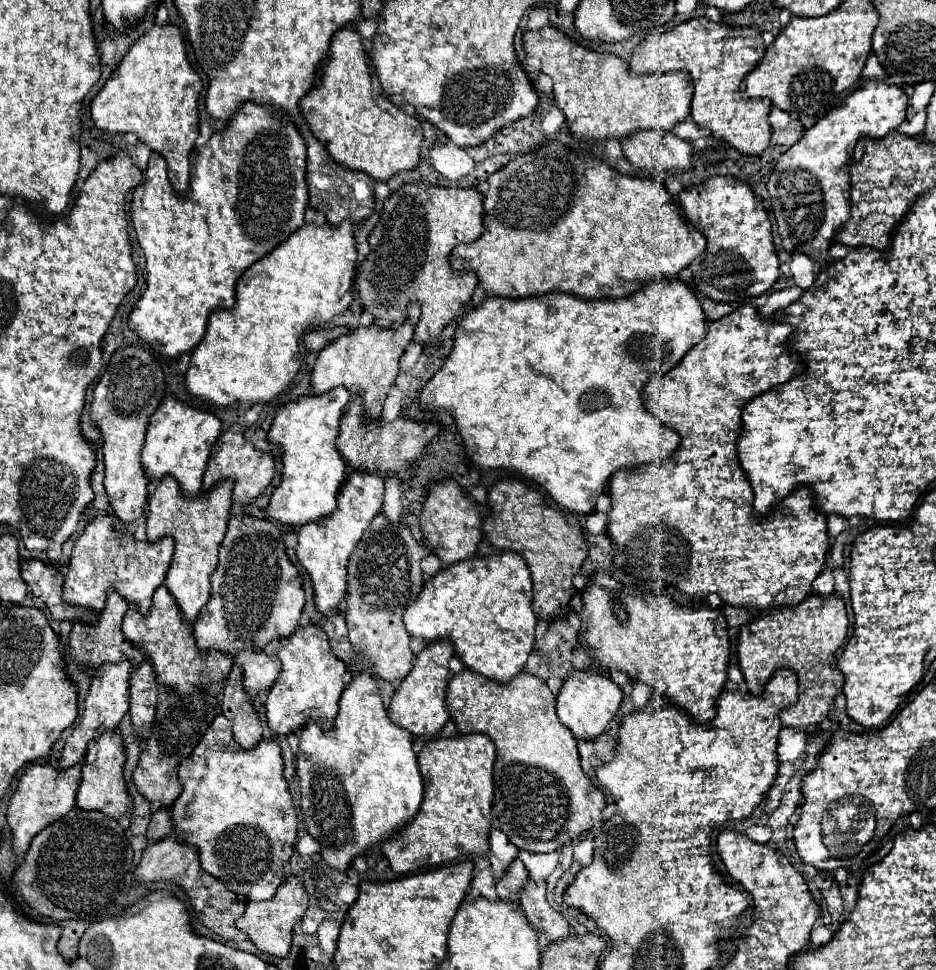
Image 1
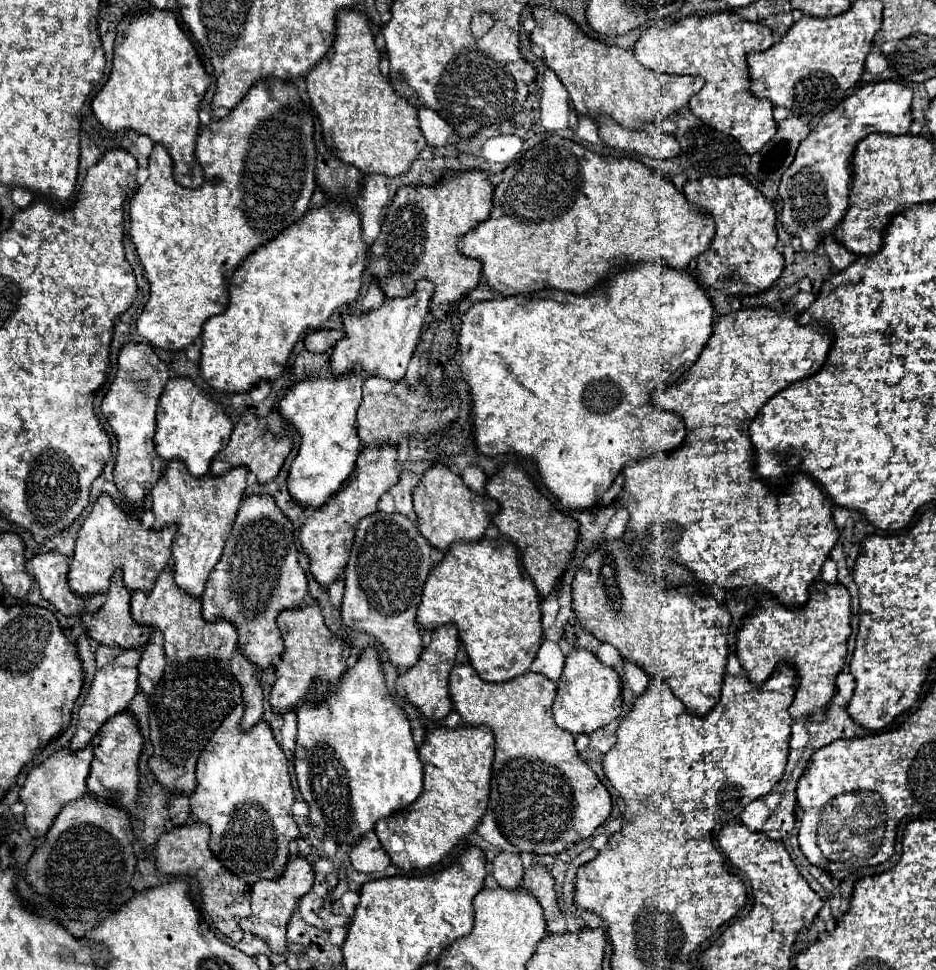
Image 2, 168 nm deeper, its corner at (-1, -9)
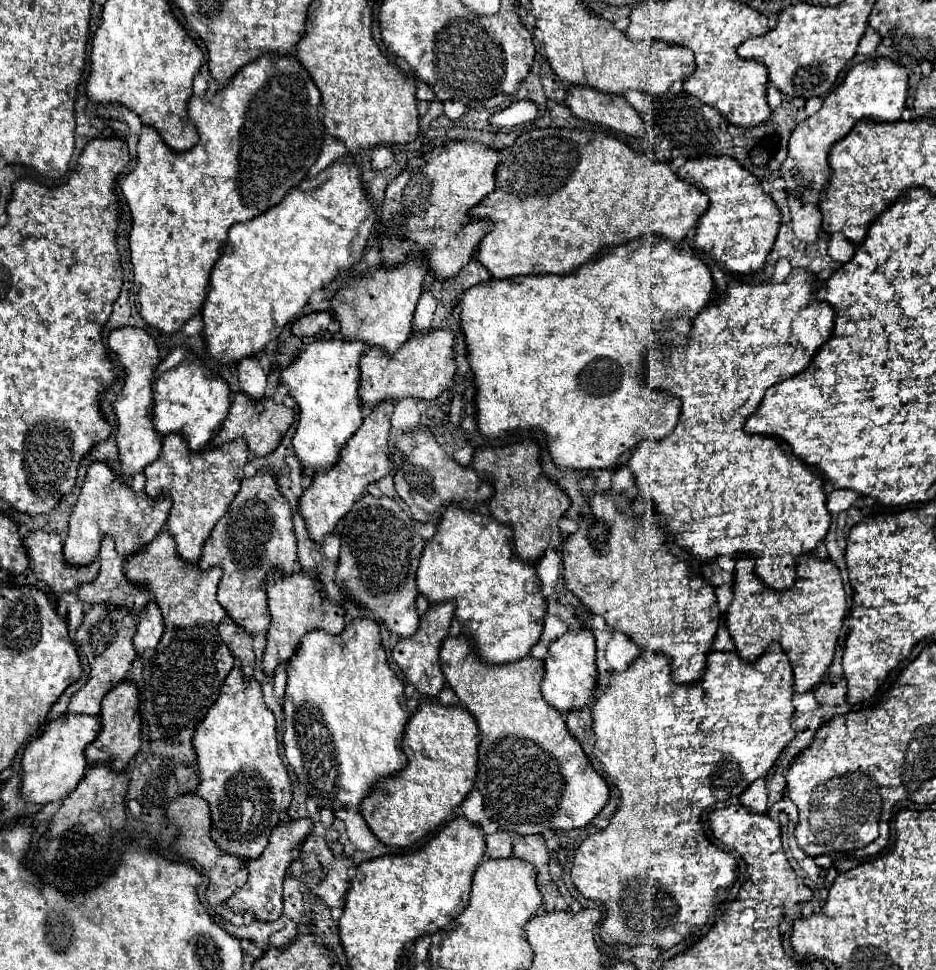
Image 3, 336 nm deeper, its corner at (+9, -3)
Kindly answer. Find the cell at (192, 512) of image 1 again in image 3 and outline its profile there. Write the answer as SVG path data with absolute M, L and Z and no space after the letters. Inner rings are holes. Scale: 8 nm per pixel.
M167 435L163 439L163 449L159 459L145 467L147 497L159 499L165 493L169 493L173 501L167 519L167 531L175 539L177 553L185 563L195 565L199 561L203 545L211 535L217 519L225 515L227 507L231 505L231 501L239 491L245 463L247 463L247 447L243 439L235 439L233 443L225 443L225 447L207 449L193 455L189 447L185 447L181 435Z

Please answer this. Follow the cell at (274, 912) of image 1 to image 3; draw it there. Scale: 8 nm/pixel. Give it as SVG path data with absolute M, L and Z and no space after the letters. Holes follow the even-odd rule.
M299 819L299 821L289 821L287 825L279 823L273 829L273 835L269 837L269 845L265 847L265 851L261 853L261 859L249 861L247 869L249 869L249 879L245 883L245 887L241 891L237 891L231 899L225 901L225 907L233 913L253 913L253 917L257 921L275 921L281 917L283 913L283 879L285 873L289 869L289 865L293 861L299 859L301 853L301 843L305 841L305 837L313 831L313 821L311 819Z

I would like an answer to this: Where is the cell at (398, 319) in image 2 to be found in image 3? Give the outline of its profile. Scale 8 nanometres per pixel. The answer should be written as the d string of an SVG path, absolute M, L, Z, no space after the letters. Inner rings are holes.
M411 255L395 269L379 267L377 271L363 275L359 281L349 281L331 299L331 311L339 323L339 337L347 341L363 341L367 347L375 345L393 355L413 333L413 311L423 293L425 275L427 261L419 255Z

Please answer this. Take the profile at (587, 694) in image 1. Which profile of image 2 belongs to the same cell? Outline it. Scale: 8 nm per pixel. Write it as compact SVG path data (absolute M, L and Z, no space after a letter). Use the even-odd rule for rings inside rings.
M573 649L559 679L557 697L553 703L553 717L559 727L569 733L593 733L605 727L621 713L621 679L613 667L605 667L591 651Z

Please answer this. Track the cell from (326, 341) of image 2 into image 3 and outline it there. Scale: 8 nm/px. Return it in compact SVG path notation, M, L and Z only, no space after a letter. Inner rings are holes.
M309 313L309 315L303 315L299 317L293 327L291 327L291 333L297 335L297 337L313 337L313 335L319 335L319 333L325 333L327 331L327 325L333 321L331 313Z

